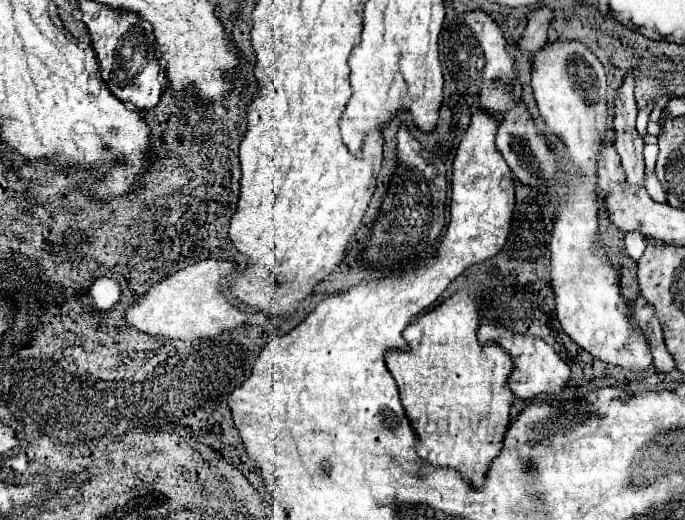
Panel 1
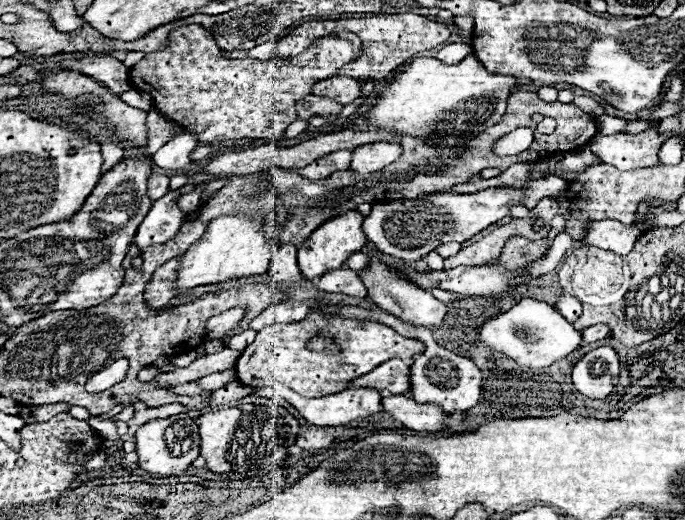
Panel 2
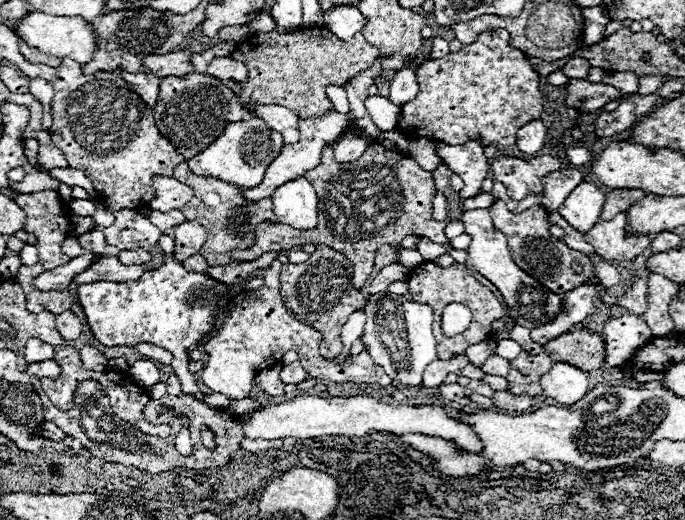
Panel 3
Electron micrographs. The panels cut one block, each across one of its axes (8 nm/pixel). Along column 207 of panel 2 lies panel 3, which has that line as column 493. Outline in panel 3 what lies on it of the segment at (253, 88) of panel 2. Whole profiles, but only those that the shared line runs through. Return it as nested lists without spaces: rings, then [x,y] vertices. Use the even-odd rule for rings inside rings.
[[[506,30],[482,32],[478,40],[456,54],[428,60],[418,72],[420,94],[400,108],[396,130],[406,140],[440,140],[446,144],[464,144],[482,136],[484,144],[514,144],[516,130],[544,110],[540,92],[540,74],[528,62],[526,54],[510,46]]]

